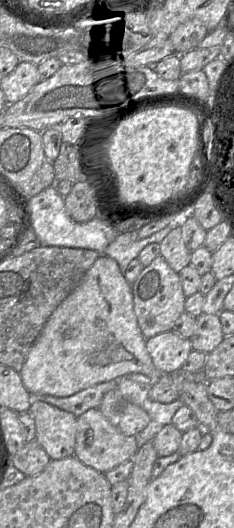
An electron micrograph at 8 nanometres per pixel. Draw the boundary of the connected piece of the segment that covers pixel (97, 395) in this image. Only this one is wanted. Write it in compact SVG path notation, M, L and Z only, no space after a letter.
M111 380L103 383L98 383L89 388L83 389L69 397L56 397L52 395L43 395L41 397L34 397L34 398L38 398L43 402L56 406L64 411L68 411L74 414L78 418L89 409L99 408L105 394L111 390L116 389L117 386L118 386L118 380Z

